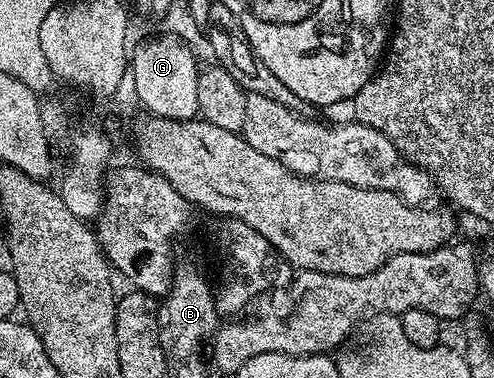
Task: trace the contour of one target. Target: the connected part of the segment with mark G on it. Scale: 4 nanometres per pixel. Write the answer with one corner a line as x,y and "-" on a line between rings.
163,34
141,43
131,52
131,72
135,76
136,94
140,107
145,107
150,117
162,116
164,119
191,120
198,115
199,106
197,64
192,50
177,36

